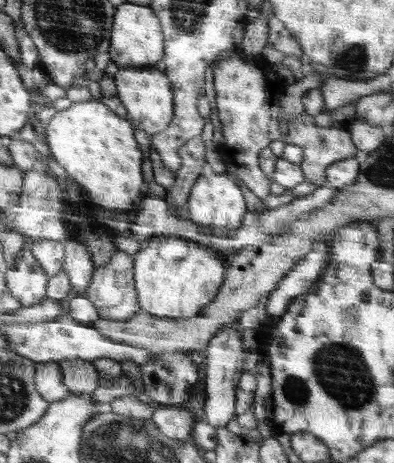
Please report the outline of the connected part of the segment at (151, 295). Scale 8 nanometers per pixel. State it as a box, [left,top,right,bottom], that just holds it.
[133,237,230,319]

